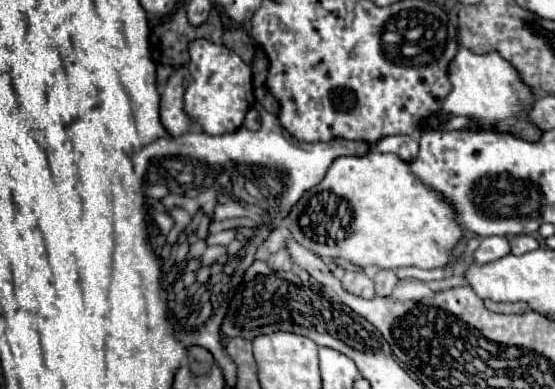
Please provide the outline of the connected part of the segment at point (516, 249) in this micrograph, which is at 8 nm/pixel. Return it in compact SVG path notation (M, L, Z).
M519 236L511 242L513 254L525 254L525 252L531 252L531 250L537 250L537 248L539 248L539 242L533 236Z

